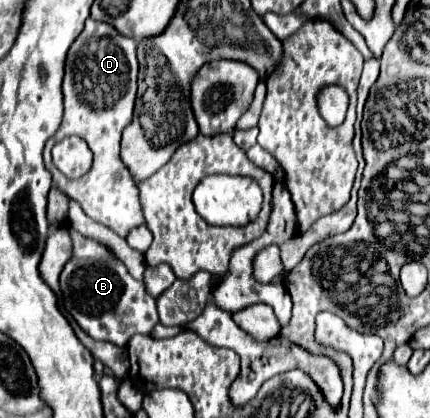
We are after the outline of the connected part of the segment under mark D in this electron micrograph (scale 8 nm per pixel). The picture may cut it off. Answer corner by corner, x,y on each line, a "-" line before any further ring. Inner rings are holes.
87,20
83,32
71,44
65,62
63,78
63,96
65,96
65,114
59,130
47,140
43,158
45,168
53,174
53,184
61,188
67,196
75,198
85,214
99,224
111,228
121,238
129,234
135,226
141,224
141,206
139,190
133,180
133,174
119,158
121,132
133,118
137,92
137,58
135,58
135,40
121,36
111,24
-
77,134
83,138
93,152
93,166
89,174
69,180
63,176
51,162
51,148
65,136

